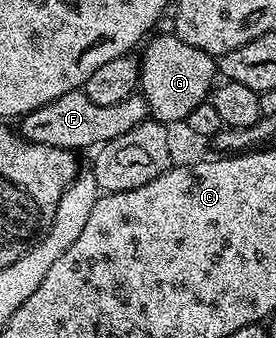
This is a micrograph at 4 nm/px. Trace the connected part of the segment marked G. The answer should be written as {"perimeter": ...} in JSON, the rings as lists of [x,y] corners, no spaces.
{"perimeter":[[[166,31],[162,37],[157,36],[150,36],[139,53],[139,91],[147,99],[152,120],[184,123],[187,115],[191,115],[199,103],[210,100],[219,77],[219,65],[210,53],[199,51],[199,47],[191,47],[191,43],[183,43],[183,39],[172,32]]]}

